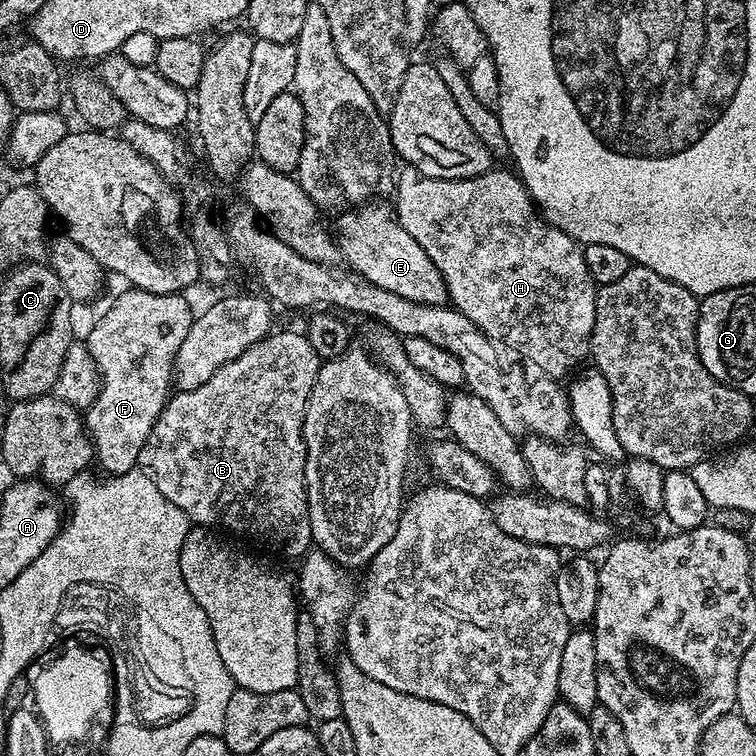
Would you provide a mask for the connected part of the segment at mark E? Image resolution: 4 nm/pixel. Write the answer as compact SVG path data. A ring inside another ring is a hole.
M365 202L351 210L344 210L339 213L340 232L338 231L338 243L340 246L341 257L346 258L347 267L356 275L374 282L374 286L382 286L382 290L390 290L390 294L402 294L402 298L410 298L410 302L419 304L429 304L438 306L449 303L446 282L442 274L434 266L430 254L406 234L404 227L400 225L399 220L394 218L394 208L388 202Z

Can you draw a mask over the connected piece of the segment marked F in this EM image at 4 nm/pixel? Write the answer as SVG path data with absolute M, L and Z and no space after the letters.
M129 287L104 313L100 321L89 330L86 343L100 371L100 393L86 409L86 427L92 438L94 460L105 468L105 473L120 476L131 472L139 465L142 446L154 430L154 422L162 414L174 388L176 355L194 319L194 311L188 305L187 295L171 292L154 294L141 288Z

